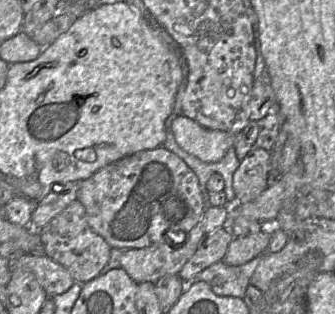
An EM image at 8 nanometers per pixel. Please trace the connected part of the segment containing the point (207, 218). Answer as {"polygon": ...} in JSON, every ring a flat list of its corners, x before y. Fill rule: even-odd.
{"polygon":[[231,204,223,207,208,205,199,222,187,233,183,235,173,235,167,240,143,249,122,249,120,257,121,268,135,283,152,282,156,283,161,277,167,275,178,275,184,264,193,256,199,245,206,236,221,227,227,228,227,212]]}

